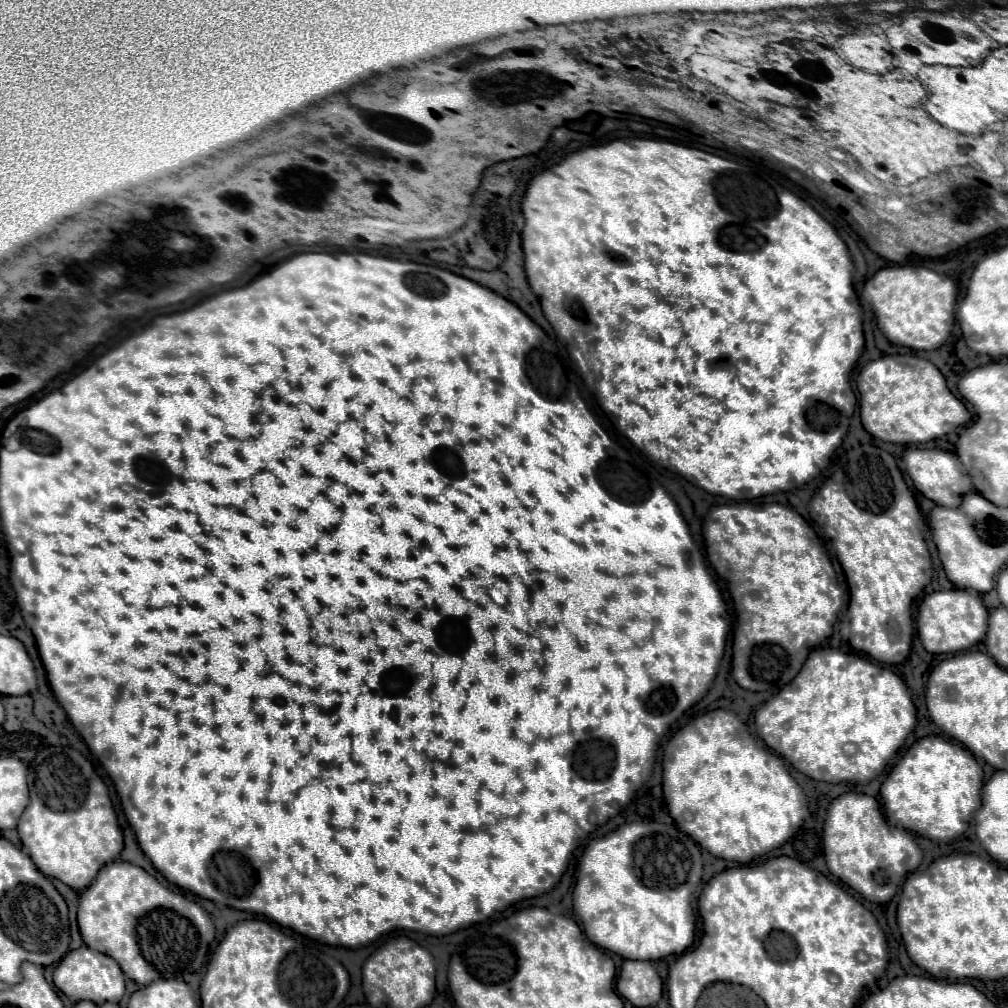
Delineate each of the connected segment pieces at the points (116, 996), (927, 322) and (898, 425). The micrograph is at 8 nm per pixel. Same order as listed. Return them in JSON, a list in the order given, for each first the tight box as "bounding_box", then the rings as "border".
[{"bounding_box":[53,946,125,1004],"border":[[[81,946],[73,952],[69,952],[59,966],[53,972],[53,982],[55,986],[71,1000],[81,1002],[81,1000],[89,1000],[93,1004],[103,1004],[103,1002],[119,1002],[121,996],[125,994],[125,976],[119,968],[119,964],[115,960],[111,960],[109,956],[95,952],[87,946]]]},{"bounding_box":[861,265,957,350],"border":[[[892,265],[865,282],[861,300],[873,306],[877,326],[891,344],[913,350],[937,350],[949,338],[955,322],[957,287],[949,276],[925,266]]]},{"bounding_box":[857,354,971,444],"border":[[[895,354],[867,362],[857,376],[857,390],[863,428],[883,442],[921,444],[971,420],[971,412],[951,394],[943,374],[929,360],[917,356]]]}]

